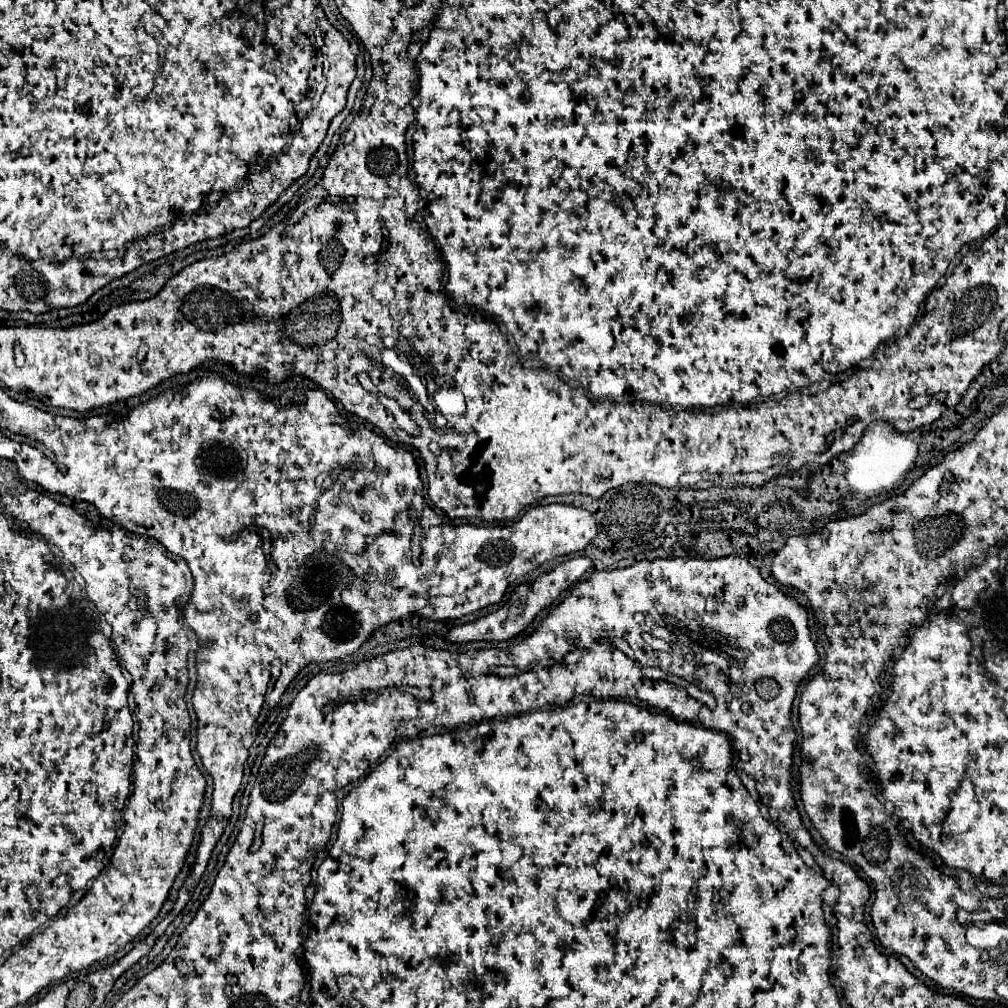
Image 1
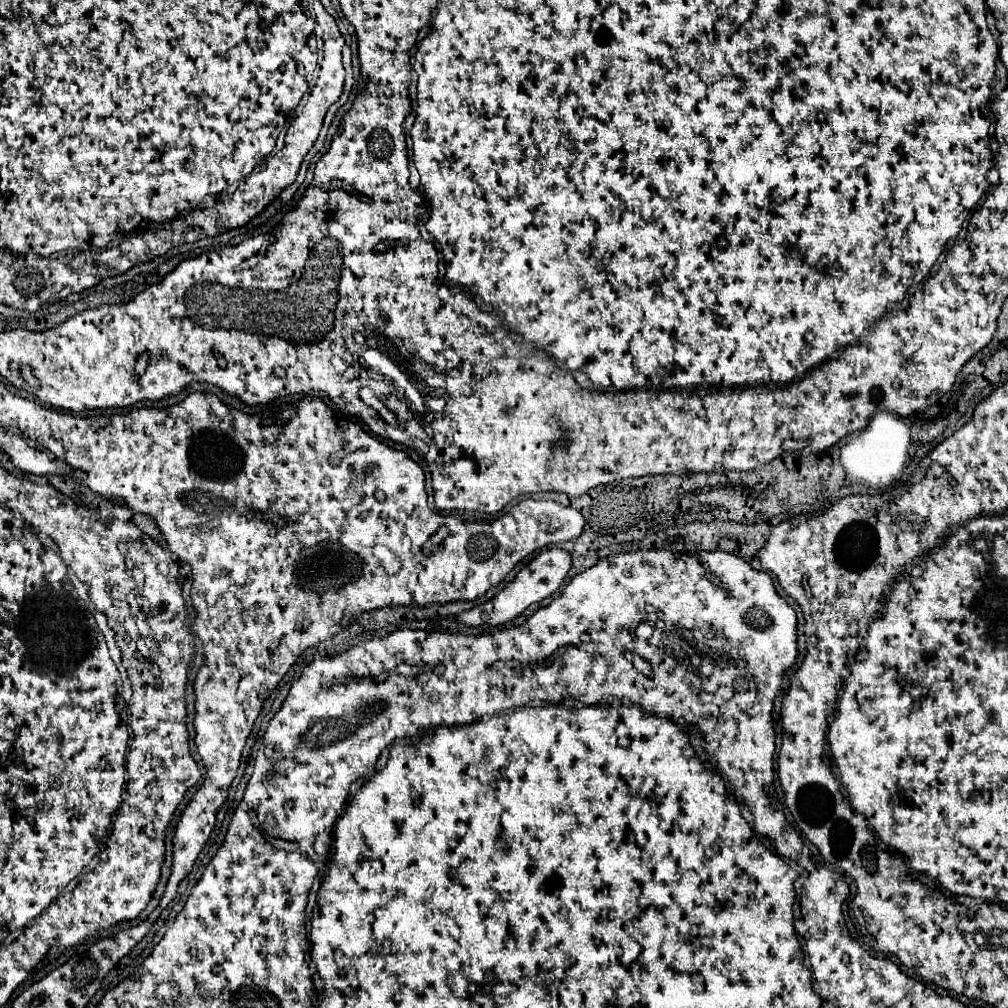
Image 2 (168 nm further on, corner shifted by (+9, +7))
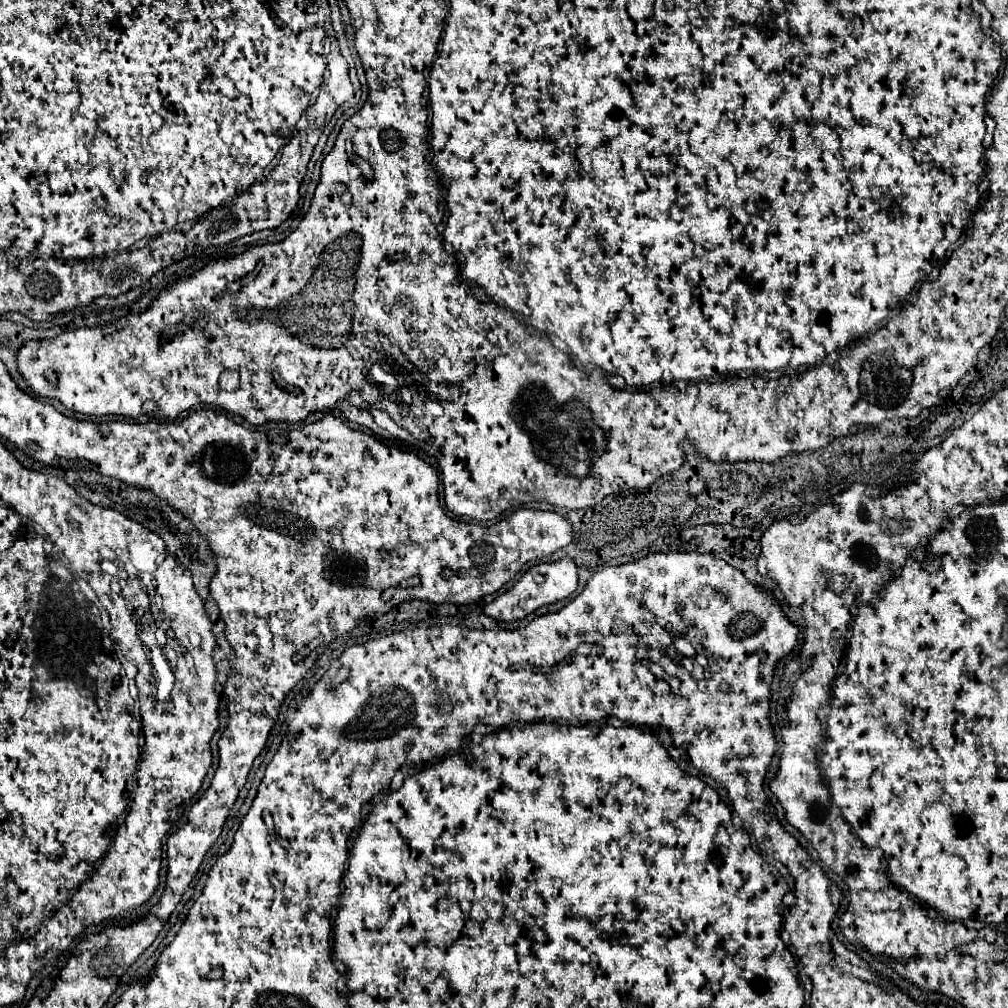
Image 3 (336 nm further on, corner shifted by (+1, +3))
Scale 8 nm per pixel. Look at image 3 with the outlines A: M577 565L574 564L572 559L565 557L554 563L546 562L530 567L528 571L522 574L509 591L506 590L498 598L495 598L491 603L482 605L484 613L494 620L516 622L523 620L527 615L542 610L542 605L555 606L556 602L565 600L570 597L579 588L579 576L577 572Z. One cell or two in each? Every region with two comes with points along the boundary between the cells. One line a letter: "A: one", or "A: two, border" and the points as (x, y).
A: one

